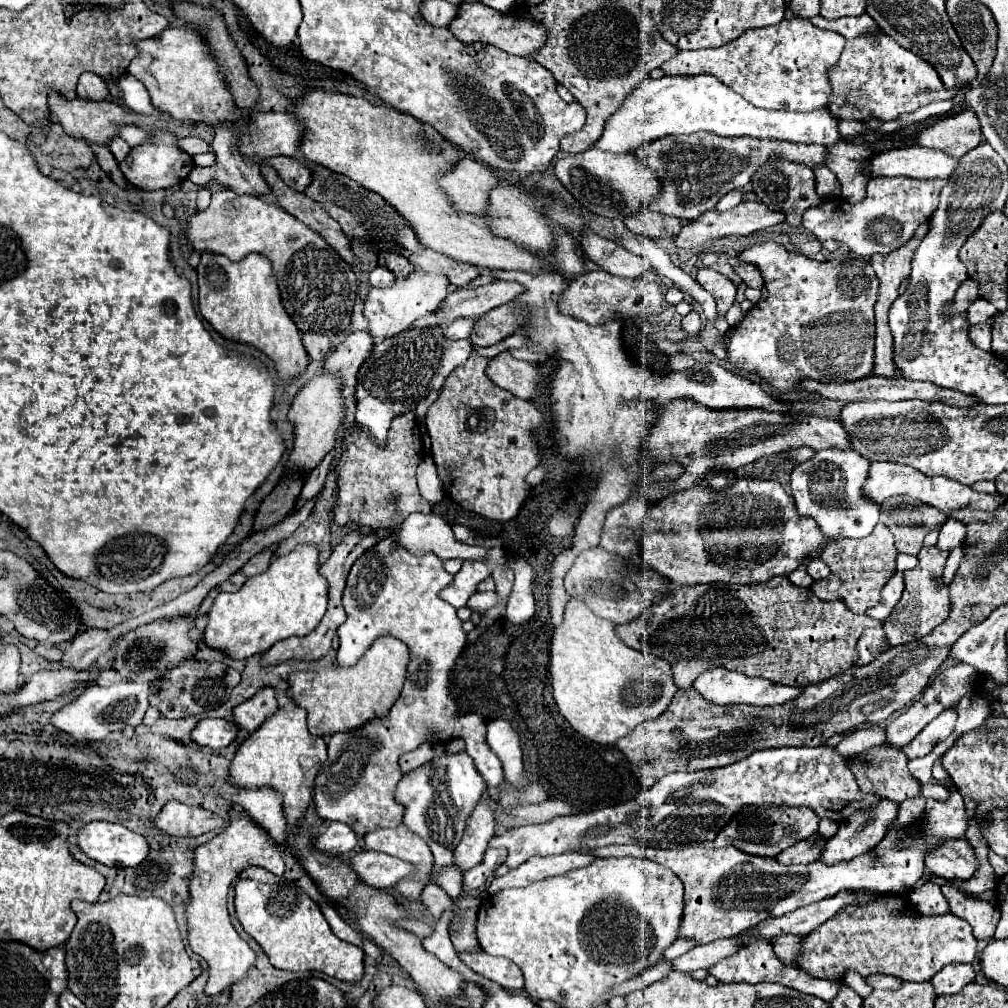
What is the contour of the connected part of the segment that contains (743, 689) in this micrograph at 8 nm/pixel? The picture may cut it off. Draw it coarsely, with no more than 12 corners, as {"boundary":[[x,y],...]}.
{"boundary":[[721,669],[693,687],[709,701],[783,705],[803,687]]}

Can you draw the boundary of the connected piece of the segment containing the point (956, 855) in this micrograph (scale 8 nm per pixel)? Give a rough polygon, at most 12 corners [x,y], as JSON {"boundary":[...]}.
{"boundary":[[967,841],[929,855],[927,871],[943,879],[969,879],[979,867]]}

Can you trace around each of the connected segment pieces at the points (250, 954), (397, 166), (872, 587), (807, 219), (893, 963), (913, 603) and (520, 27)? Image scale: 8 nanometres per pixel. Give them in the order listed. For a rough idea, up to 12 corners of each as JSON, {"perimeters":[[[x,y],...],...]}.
{"perimeters":[[[243,811],[197,847],[189,945],[205,995],[257,959],[231,925],[229,885],[249,865],[281,877],[283,847]],[[309,91],[301,153],[381,195],[427,249],[485,269],[587,271],[493,235],[437,181],[467,153],[387,105]],[[879,523],[865,539],[839,539],[813,583],[853,613],[879,603],[895,573],[895,541]],[[875,177],[859,203],[803,213],[817,239],[867,259],[905,245],[947,179]],[[909,897],[847,905],[801,939],[813,977],[929,981],[977,939]],[[923,547],[883,629],[891,645],[929,635],[951,613],[943,565]],[[461,3],[449,29],[465,43],[491,43],[531,57],[545,45],[543,23]]]}

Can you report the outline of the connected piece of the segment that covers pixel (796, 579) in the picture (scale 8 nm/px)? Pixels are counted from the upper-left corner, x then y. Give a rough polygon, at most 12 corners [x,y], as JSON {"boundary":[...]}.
{"boundary":[[799,567],[789,575],[797,587],[811,587],[813,579],[805,567]]}

